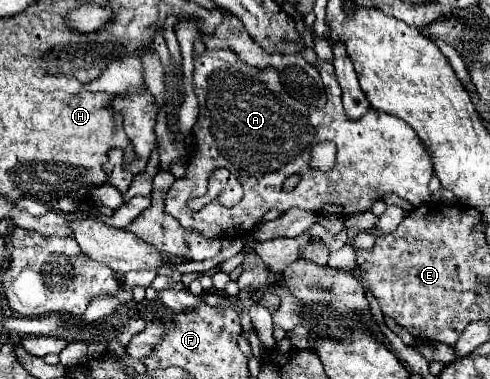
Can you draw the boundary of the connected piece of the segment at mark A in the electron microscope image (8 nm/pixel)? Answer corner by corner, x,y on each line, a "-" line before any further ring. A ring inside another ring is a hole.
206,49
204,53
194,53
194,95
198,99
198,121
194,125
194,139
196,139
196,153
186,165
186,173
182,179
174,181
166,195
166,211
178,219
178,223
186,231
196,231
206,239
224,239
224,237
240,237
250,233
264,217
266,211
278,209
288,211
292,207
314,211
314,213
328,213
328,215
352,215
368,211
370,205
390,193
400,195
402,199
410,201
414,207
420,203
430,201
428,181
432,177
432,163
430,155
426,155
418,135
408,127
402,119
378,113
374,109
368,109
366,115
360,119
350,119
344,113
342,99
340,99
340,85
336,83
332,61
316,59
314,67
320,71
324,79
324,91
326,91
326,107
324,109
312,109
312,107
298,107
298,101
288,95
284,85
280,83
280,77
274,69
256,69
240,61
240,57
230,49
-
332,141
336,145
336,165
328,173
320,173
308,165
310,151
316,143
-
216,167
226,167
244,187
244,199
234,207
224,207
218,201
212,201
200,211
190,211
186,207
186,201
192,197
206,195
208,177
-
300,173
302,181
292,193
282,193
282,183
286,177

